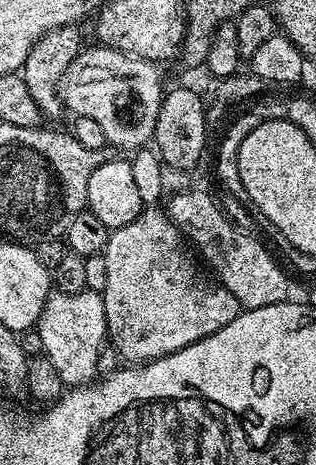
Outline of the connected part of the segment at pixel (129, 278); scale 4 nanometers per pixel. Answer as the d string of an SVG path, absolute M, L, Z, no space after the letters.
M139 150L134 153L131 165L133 178L137 178L137 190L141 193L143 203L147 207L144 207L137 219L129 222L129 226L114 229L108 238L105 255L109 266L109 282L101 295L105 306L110 343L122 359L123 356L127 359L124 361L135 366L142 366L173 354L209 334L217 334L217 330L229 326L229 322L233 322L233 318L239 316L241 309L237 298L233 298L233 294L229 294L227 288L212 279L202 267L199 269L195 265L196 257L194 255L191 257L187 253L188 245L185 243L185 237L175 227L166 211L159 209L158 212L157 209L151 208L151 204L159 200L159 188L155 185L155 175L158 174L159 168L161 169L160 157L154 151Z

